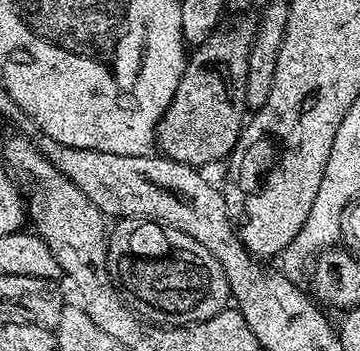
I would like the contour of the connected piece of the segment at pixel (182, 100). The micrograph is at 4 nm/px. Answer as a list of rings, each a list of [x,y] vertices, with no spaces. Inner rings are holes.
[[[220,28],[190,51],[177,92],[155,130],[158,149],[166,157],[207,168],[210,162],[222,163],[234,150],[249,114],[247,77],[252,45],[249,31]]]

